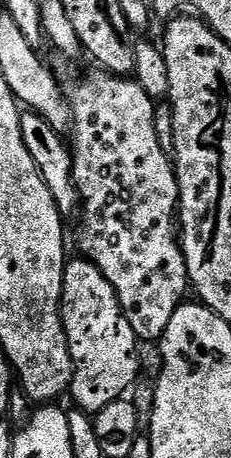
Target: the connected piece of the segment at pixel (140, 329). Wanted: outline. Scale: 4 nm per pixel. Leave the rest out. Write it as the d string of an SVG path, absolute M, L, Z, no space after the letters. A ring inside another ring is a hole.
M95 72L96 74L88 74L76 87L69 89L67 91L66 97L68 99L69 108L72 109L72 128L70 131L70 137L72 137L72 142L70 138L70 151L72 156L72 179L76 185L76 191L80 193L80 201L82 203L82 213L79 215L78 223L80 222L80 250L79 253L83 257L87 258L88 261L95 264L95 266L106 276L106 280L110 280L110 288L114 288L114 292L118 296L118 304L124 310L124 315L126 320L130 320L130 328L134 328L137 339L139 341L150 341L154 343L159 343L160 337L166 332L166 324L170 324L170 316L174 316L176 309L185 301L186 295L184 293L189 293L190 283L188 280L188 269L186 268L186 260L184 259L184 251L182 249L181 239L178 237L178 207L180 205L180 186L176 183L176 167L174 165L173 159L170 157L169 151L166 149L164 151L164 146L160 143L160 134L156 131L156 106L157 103L149 96L148 93L142 87L137 84L135 80L128 76L117 76L107 72Z

